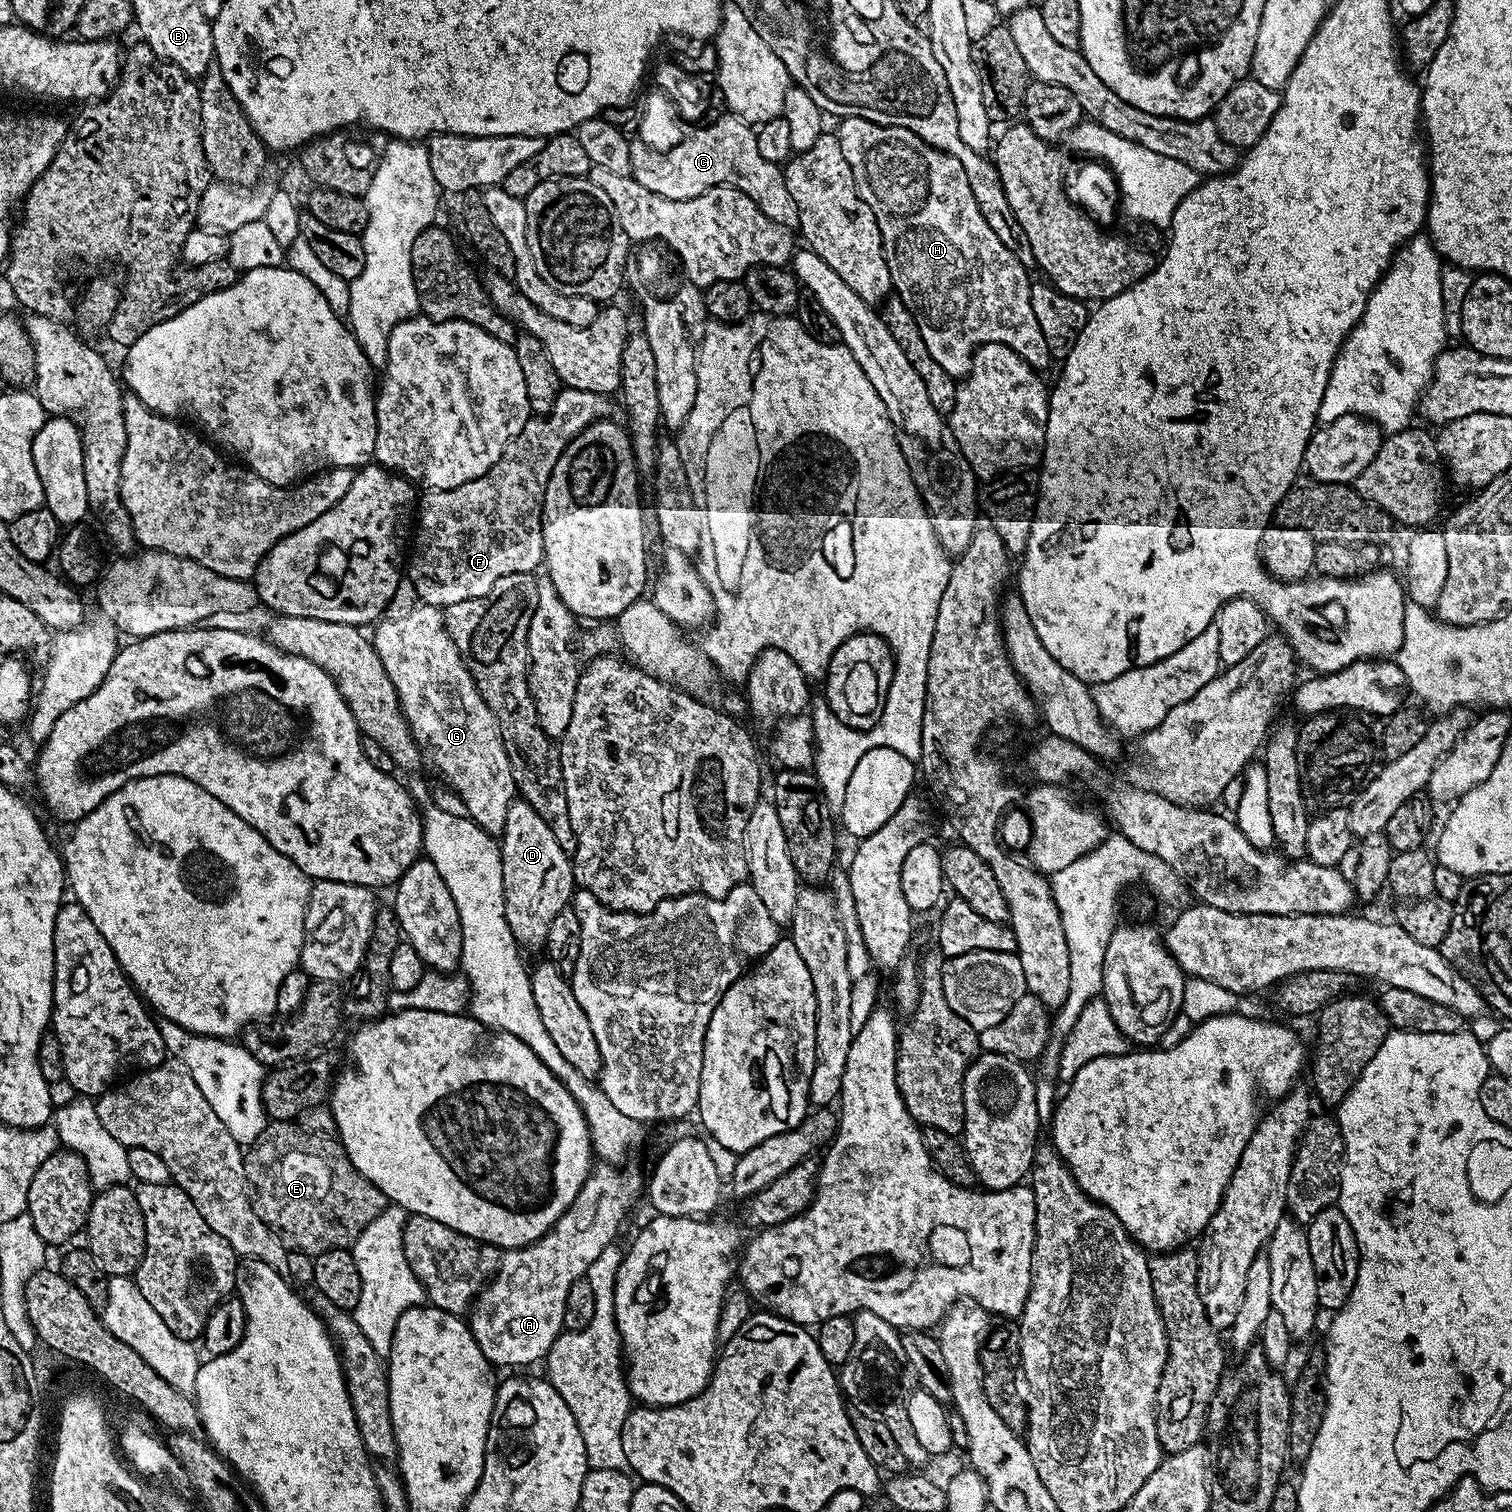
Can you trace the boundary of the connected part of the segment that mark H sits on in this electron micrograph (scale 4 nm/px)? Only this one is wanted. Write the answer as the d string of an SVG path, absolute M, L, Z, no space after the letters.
M861 116L843 117L839 124L838 135L842 154L846 154L846 162L850 162L850 170L858 194L866 202L866 206L870 206L870 210L880 222L880 233L884 239L884 257L892 275L892 287L895 295L899 296L902 303L911 310L914 322L918 322L918 330L922 330L922 342L926 342L926 350L930 350L930 358L934 358L934 362L938 362L938 366L942 366L942 370L946 370L946 374L950 374L954 378L963 378L972 368L972 353L981 344L1005 344L1010 346L1010 350L1018 353L1031 368L1044 370L1044 367L1050 363L1050 357L1046 338L1042 338L1042 329L1038 327L1038 320L1034 318L1034 309L1030 307L1032 284L1030 279L1028 280L1029 269L1021 264L1012 249L1004 245L1002 238L998 238L998 234L994 234L994 230L990 230L990 222L986 222L986 218L974 198L974 190L970 190L966 170L960 168L960 163L953 156L945 156L937 152L908 128L890 128L887 124L875 124Z

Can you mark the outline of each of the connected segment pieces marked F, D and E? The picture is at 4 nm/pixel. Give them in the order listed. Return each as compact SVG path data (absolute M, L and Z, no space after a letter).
M561 387L558 398L550 411L544 416L533 415L526 422L524 429L506 446L506 450L498 458L498 462L494 462L494 466L490 466L490 470L486 470L486 474L482 474L478 478L474 478L457 488L442 490L441 492L428 490L419 497L418 519L414 524L414 529L416 528L416 545L412 548L412 565L406 568L406 576L407 579L408 576L412 579L412 588L421 596L419 599L423 603L432 604L434 607L443 610L450 607L454 602L466 602L470 598L482 598L486 594L490 594L490 590L494 586L494 582L498 582L498 578L506 578L506 574L535 573L537 571L536 567L539 569L543 565L544 539L542 538L542 518L544 517L544 495L546 494L546 486L550 482L550 474L554 474L554 466L558 462L558 458L562 458L566 446L570 446L570 442L574 438L578 438L578 434L582 434L582 430L589 428L595 420L606 420L613 415L612 399L611 395L602 392Z
M516 798L506 815L504 831L498 836L502 862L502 890L506 906L506 922L521 949L543 949L550 922L558 910L569 907L574 895L572 861L569 853L558 846L558 838L550 826L542 822L538 810L522 798Z
M273 1120L244 1152L244 1173L252 1198L252 1209L266 1222L285 1248L313 1257L335 1248L351 1249L356 1240L389 1207L390 1201L350 1162L339 1139L310 1134L290 1120Z

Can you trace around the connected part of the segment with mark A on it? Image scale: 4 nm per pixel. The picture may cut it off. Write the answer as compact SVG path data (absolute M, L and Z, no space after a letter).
M597 1163L582 1186L578 1198L574 1198L574 1202L562 1214L562 1218L558 1218L556 1225L545 1236L538 1238L533 1244L505 1251L501 1255L496 1275L489 1279L470 1309L472 1336L489 1364L497 1369L520 1370L523 1369L520 1368L523 1364L532 1364L535 1360L543 1361L547 1357L553 1342L559 1338L564 1328L566 1294L570 1291L570 1286L587 1273L594 1258L598 1258L598 1254L602 1254L606 1246L614 1243L628 1207L639 1192L641 1195L642 1176L640 1180L638 1173L623 1170L623 1167L609 1163Z

